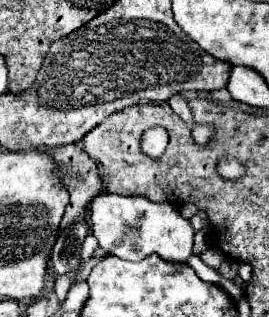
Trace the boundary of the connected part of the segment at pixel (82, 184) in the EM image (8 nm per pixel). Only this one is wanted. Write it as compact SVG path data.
M78 144L48 148L48 154L52 154L56 168L62 170L60 184L64 184L70 194L68 208L60 222L60 230L64 230L66 226L86 220L86 204L94 196L102 194L104 188L100 184L100 178L96 176L94 160Z

